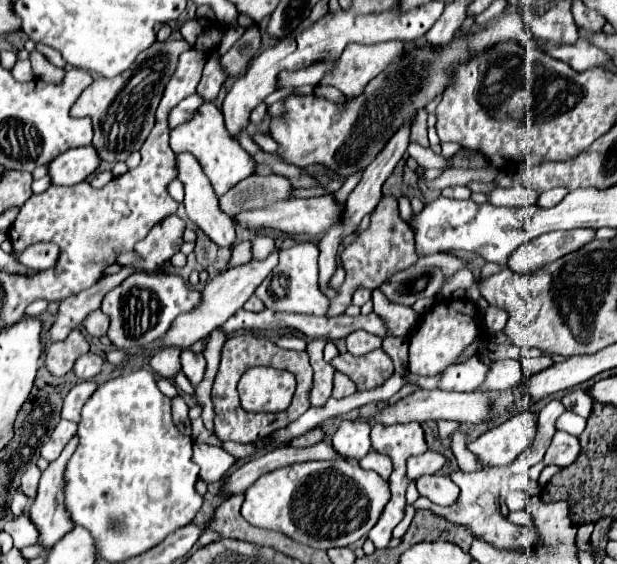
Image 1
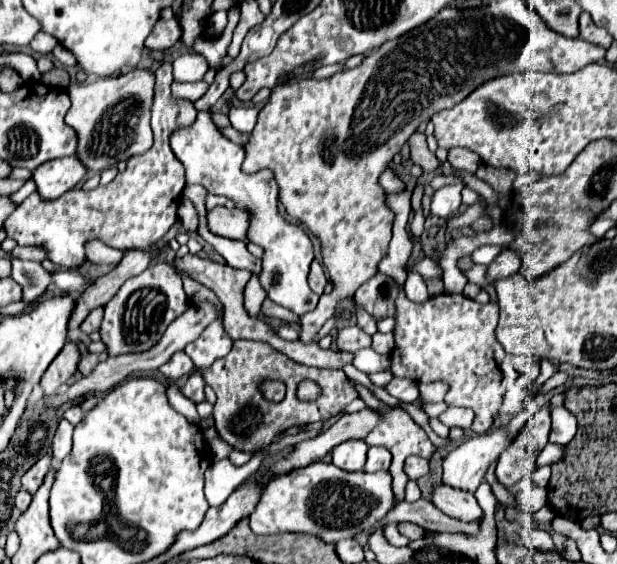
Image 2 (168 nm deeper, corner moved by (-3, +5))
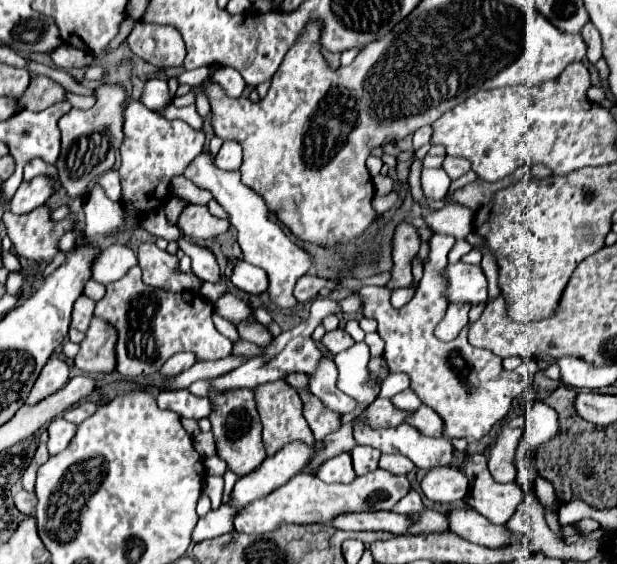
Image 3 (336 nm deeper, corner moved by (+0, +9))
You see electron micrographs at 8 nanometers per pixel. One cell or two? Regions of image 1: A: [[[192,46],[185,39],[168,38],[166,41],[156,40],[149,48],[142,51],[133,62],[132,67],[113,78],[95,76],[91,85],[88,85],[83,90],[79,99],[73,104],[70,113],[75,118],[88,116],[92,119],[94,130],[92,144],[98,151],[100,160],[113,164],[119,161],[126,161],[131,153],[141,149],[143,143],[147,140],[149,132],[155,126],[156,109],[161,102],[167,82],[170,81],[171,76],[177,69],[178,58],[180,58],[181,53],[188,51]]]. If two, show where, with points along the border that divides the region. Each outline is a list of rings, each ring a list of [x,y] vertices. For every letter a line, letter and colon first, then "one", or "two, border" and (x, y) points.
A: one

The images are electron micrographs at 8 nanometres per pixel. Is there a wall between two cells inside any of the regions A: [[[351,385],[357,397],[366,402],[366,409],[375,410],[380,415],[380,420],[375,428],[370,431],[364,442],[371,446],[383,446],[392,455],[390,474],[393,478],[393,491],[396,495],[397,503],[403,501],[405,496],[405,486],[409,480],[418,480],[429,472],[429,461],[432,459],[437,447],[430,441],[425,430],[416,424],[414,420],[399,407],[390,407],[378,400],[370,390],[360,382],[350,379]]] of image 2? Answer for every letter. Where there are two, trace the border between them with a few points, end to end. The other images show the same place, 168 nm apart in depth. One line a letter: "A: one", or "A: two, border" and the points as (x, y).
A: two, border (429, 460), (419, 455), (410, 455), (403, 464), (403, 471), (409, 479)

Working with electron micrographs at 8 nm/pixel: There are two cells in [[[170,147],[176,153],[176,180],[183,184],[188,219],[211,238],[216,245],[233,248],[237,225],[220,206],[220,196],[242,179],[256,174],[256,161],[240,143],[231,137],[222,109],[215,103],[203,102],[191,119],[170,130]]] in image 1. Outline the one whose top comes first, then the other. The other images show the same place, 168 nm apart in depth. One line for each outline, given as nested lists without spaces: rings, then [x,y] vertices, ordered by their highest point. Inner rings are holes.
[[[203,102],[193,113],[191,119],[170,130],[170,147],[176,154],[189,152],[194,155],[194,158],[197,158],[198,164],[201,164],[203,172],[207,175],[218,196],[223,196],[242,179],[256,174],[256,161],[227,132],[222,109],[212,102]]]
[[[189,152],[176,154],[176,180],[183,184],[184,203],[188,219],[197,225],[211,238],[216,245],[221,247],[233,248],[236,241],[235,231],[237,225],[234,219],[227,215],[220,206],[220,196],[213,190],[212,183],[203,172],[201,164],[198,164],[197,158]]]

